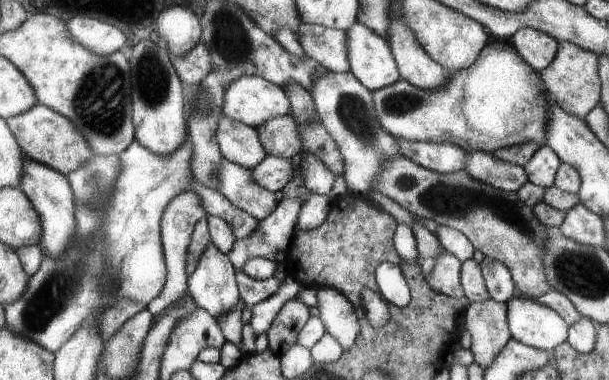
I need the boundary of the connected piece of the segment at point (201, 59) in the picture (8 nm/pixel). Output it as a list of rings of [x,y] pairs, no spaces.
[[[203,40],[183,57],[172,55],[171,61],[175,61],[175,69],[186,87],[197,87],[206,79],[207,73],[211,73],[213,67],[210,50]]]

